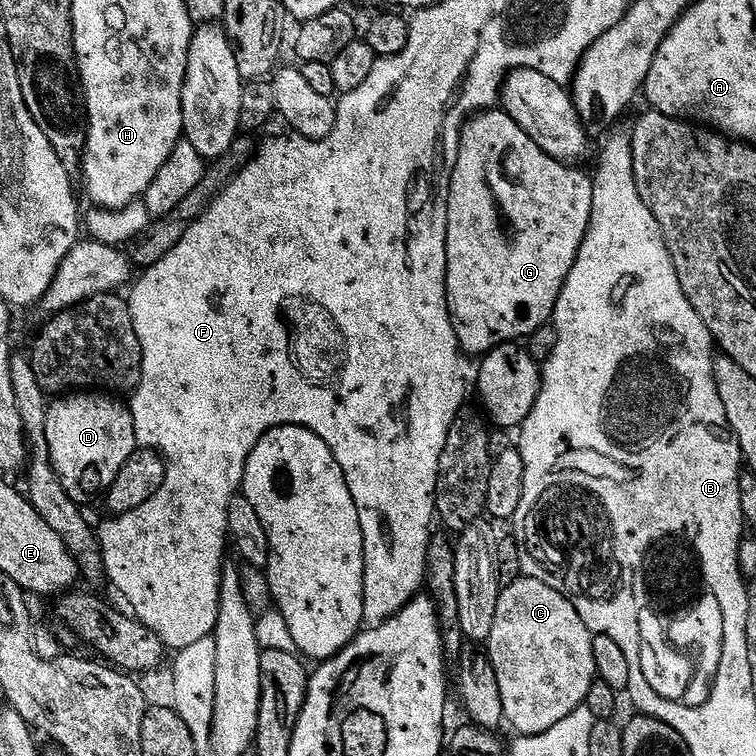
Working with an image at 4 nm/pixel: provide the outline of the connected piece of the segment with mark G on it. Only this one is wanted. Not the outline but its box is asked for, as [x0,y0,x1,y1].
[446,110,594,358]

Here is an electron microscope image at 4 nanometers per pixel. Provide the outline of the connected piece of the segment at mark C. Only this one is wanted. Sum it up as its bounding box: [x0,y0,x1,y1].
[486,574,598,736]

